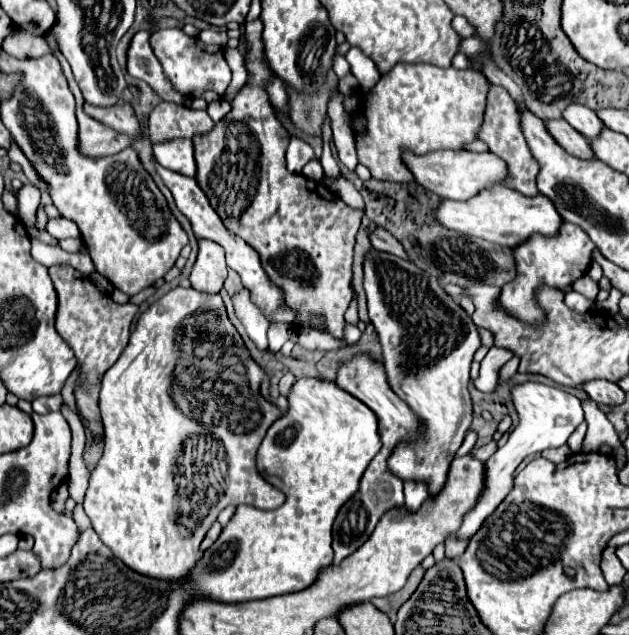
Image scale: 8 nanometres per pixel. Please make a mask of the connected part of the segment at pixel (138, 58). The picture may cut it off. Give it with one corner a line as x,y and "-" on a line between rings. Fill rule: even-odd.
138,31
130,43
128,49
128,73
132,77
138,77
150,85
150,89
164,101
184,103
184,97
174,89
174,85
166,79
160,61
152,53
152,47
148,43
148,33

